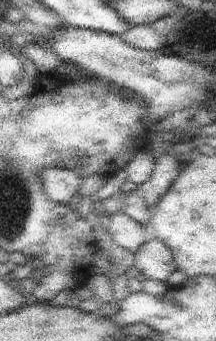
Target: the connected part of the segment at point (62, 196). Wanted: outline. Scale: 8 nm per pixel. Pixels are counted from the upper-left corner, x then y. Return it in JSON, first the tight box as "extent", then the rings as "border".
{"extent":[41,166,83,204],"border":[[[49,166],[41,172],[45,194],[57,204],[68,202],[79,192],[83,177],[79,176],[78,169],[70,167]]]}

